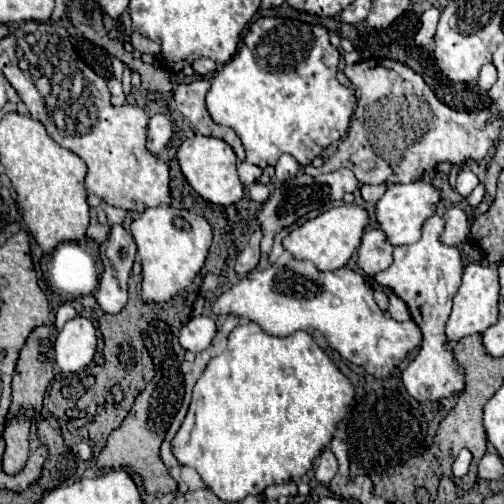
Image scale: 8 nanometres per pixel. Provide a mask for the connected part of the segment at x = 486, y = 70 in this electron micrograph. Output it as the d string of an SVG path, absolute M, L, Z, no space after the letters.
M485 64L477 76L477 86L481 90L489 90L493 86L493 82L497 80L497 70L493 64Z

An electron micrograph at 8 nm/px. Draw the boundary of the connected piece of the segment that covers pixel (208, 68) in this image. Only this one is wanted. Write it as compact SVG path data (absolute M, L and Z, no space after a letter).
M199 58L191 66L193 66L197 76L211 76L217 70L217 64L211 58Z

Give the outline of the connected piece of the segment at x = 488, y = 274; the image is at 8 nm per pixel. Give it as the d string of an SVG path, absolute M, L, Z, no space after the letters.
M469 264L463 272L463 282L455 294L453 300L453 312L447 320L445 336L449 342L459 342L465 336L471 334L483 334L489 326L497 322L497 298L499 298L499 278L497 278L497 266L483 266L483 264Z

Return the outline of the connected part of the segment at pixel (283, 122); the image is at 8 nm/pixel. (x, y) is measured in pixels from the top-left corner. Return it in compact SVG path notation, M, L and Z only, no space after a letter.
M259 18L243 36L235 56L215 74L207 92L207 110L213 122L235 130L245 146L247 162L267 168L275 166L281 154L291 154L305 166L307 158L313 160L331 142L341 140L349 128L355 92L337 82L339 60L339 50L331 46L329 32L323 26L281 18Z

